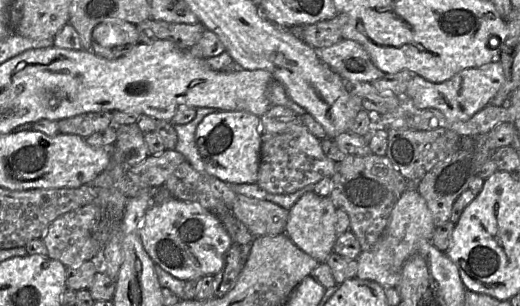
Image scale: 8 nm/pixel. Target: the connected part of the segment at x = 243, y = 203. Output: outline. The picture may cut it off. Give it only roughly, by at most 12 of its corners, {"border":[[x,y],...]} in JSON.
{"border":[[236,196],[232,213],[254,237],[284,233],[289,210]]}

